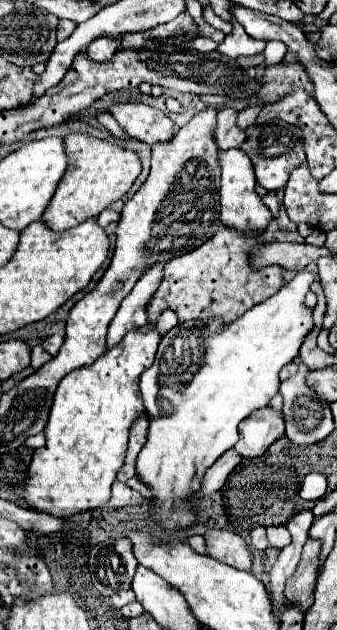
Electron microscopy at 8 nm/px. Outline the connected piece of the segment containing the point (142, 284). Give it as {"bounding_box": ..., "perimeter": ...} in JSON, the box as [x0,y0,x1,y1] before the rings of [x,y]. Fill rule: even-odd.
{"bounding_box":[106,263,164,349],"perimeter":[[[164,263],[148,267],[142,273],[142,277],[136,281],[134,289],[124,297],[124,301],[108,329],[108,343],[106,343],[108,349],[114,347],[128,331],[138,329],[148,323],[146,307],[148,307],[154,291],[158,289],[162,275],[164,275]]]}

